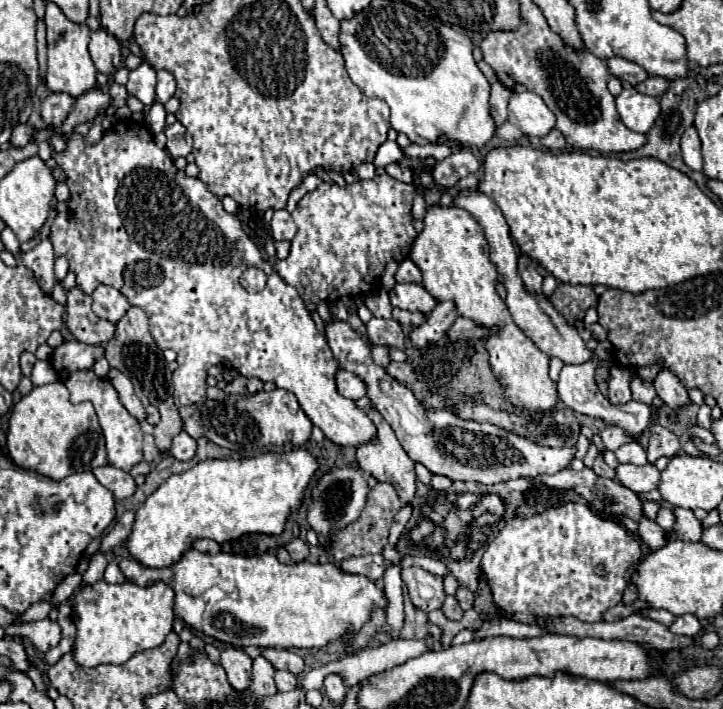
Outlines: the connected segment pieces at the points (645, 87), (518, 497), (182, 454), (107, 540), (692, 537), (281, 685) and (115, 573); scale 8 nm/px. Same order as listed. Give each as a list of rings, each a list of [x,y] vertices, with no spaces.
[[[648,77],[646,81],[642,81],[640,85],[636,85],[636,89],[640,93],[646,93],[646,95],[652,95],[652,97],[662,97],[670,87],[670,81],[664,79],[664,77]]]
[[[514,479],[514,481],[504,481],[504,483],[496,483],[496,485],[480,485],[480,483],[466,483],[466,481],[454,481],[452,487],[448,489],[448,493],[476,493],[476,495],[488,495],[488,493],[496,493],[500,495],[500,499],[504,501],[506,513],[504,513],[504,521],[512,519],[516,509],[522,505],[524,501],[524,493],[530,491],[532,487],[536,487],[536,483],[532,483],[530,479]]]
[[[178,433],[172,439],[172,447],[170,447],[172,457],[176,457],[178,461],[188,461],[194,457],[196,453],[196,441],[192,441],[192,437],[188,437],[188,433]]]
[[[126,511],[114,525],[114,529],[102,539],[102,545],[100,545],[100,551],[102,553],[108,553],[112,551],[116,545],[120,545],[122,541],[126,541],[132,533],[132,525],[134,525],[134,511]]]
[[[676,509],[676,537],[686,543],[702,541],[702,525],[690,509]]]
[[[276,671],[274,681],[276,681],[278,691],[292,691],[298,685],[296,677],[292,673],[288,673],[288,671]]]
[[[114,561],[111,564],[108,564],[106,568],[106,575],[104,576],[104,580],[111,584],[124,583],[126,582],[126,578],[122,575],[118,564]]]

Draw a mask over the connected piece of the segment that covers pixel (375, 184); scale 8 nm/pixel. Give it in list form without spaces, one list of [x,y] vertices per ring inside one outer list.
[[[386,173],[376,175],[370,181],[358,181],[346,187],[338,187],[336,183],[322,183],[314,191],[306,193],[296,205],[292,219],[298,227],[298,233],[292,239],[290,255],[284,261],[276,261],[274,269],[288,285],[292,285],[300,293],[308,311],[316,309],[318,301],[334,303],[340,297],[352,297],[352,295],[376,291],[380,287],[384,265],[390,259],[408,257],[402,251],[408,249],[416,237],[416,231],[412,227],[412,215],[410,215],[414,195],[416,195],[414,185],[396,181]]]

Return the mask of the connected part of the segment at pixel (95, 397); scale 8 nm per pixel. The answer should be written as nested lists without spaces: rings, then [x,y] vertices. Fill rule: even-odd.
[[[74,371],[66,381],[64,381],[66,389],[70,391],[70,401],[72,403],[82,403],[82,401],[92,401],[96,415],[98,415],[98,423],[102,427],[104,439],[106,439],[106,451],[108,451],[108,463],[128,471],[132,465],[142,461],[142,431],[140,431],[140,423],[124,409],[124,405],[120,403],[120,397],[116,393],[116,389],[112,387],[112,383],[108,379],[100,379],[94,371]]]

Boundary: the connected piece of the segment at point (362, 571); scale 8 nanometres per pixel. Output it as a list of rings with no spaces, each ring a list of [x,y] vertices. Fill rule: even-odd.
[[[368,555],[368,557],[352,557],[352,559],[344,559],[340,569],[344,573],[354,573],[354,575],[364,575],[368,577],[370,581],[378,581],[384,577],[386,569],[390,567],[392,563],[386,561],[384,557],[380,555]]]

